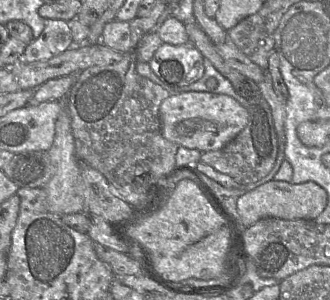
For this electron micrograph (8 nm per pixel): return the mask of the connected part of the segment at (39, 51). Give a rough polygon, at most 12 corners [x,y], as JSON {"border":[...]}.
{"border":[[45,19],[21,62],[48,60],[74,46],[68,21]]}

